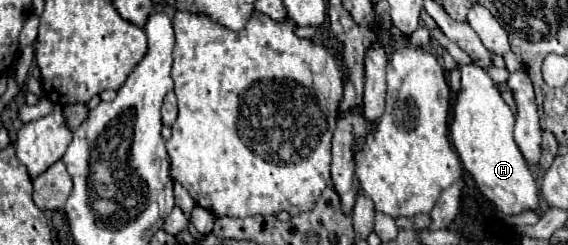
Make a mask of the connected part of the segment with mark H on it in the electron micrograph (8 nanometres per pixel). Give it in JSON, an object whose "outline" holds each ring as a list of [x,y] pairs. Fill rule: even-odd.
{"outline":[[[462,65],[462,79],[460,79],[460,91],[456,95],[456,103],[454,103],[454,119],[450,123],[450,141],[456,149],[456,153],[460,155],[460,161],[464,165],[464,169],[474,177],[474,181],[478,183],[478,189],[494,203],[494,207],[498,211],[502,211],[504,215],[518,215],[522,211],[536,211],[540,207],[540,197],[538,197],[538,187],[536,181],[520,153],[520,149],[516,147],[514,139],[512,139],[512,131],[514,131],[514,113],[512,109],[506,105],[506,101],[502,99],[496,83],[492,81],[492,77],[488,75],[486,69],[478,67],[478,65]]]}

